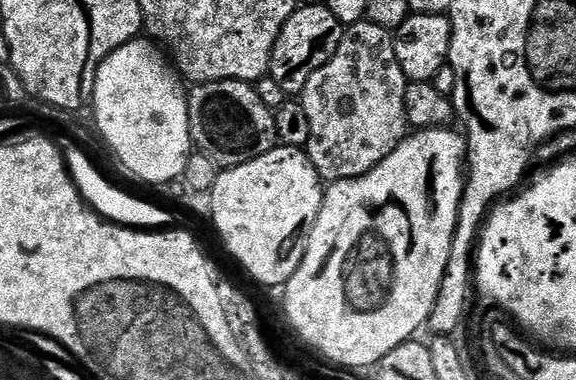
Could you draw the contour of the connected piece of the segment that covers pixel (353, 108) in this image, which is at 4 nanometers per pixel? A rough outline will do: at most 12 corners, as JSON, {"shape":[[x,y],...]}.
{"shape":[[345,27],[298,96],[321,181],[404,143],[409,83],[389,29]]}

